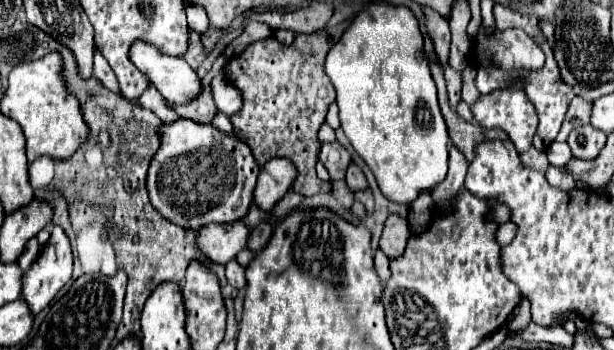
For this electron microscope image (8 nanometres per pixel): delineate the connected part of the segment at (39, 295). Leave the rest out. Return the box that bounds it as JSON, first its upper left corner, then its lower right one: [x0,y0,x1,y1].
[22,225,74,315]

